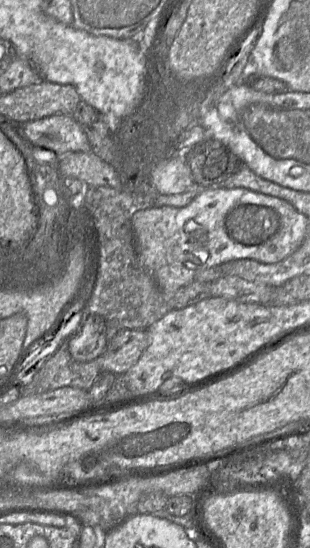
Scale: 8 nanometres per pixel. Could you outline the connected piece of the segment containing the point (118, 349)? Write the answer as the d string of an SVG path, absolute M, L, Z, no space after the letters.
M120 330L100 357L100 372L125 374L139 360L147 346L146 330Z

